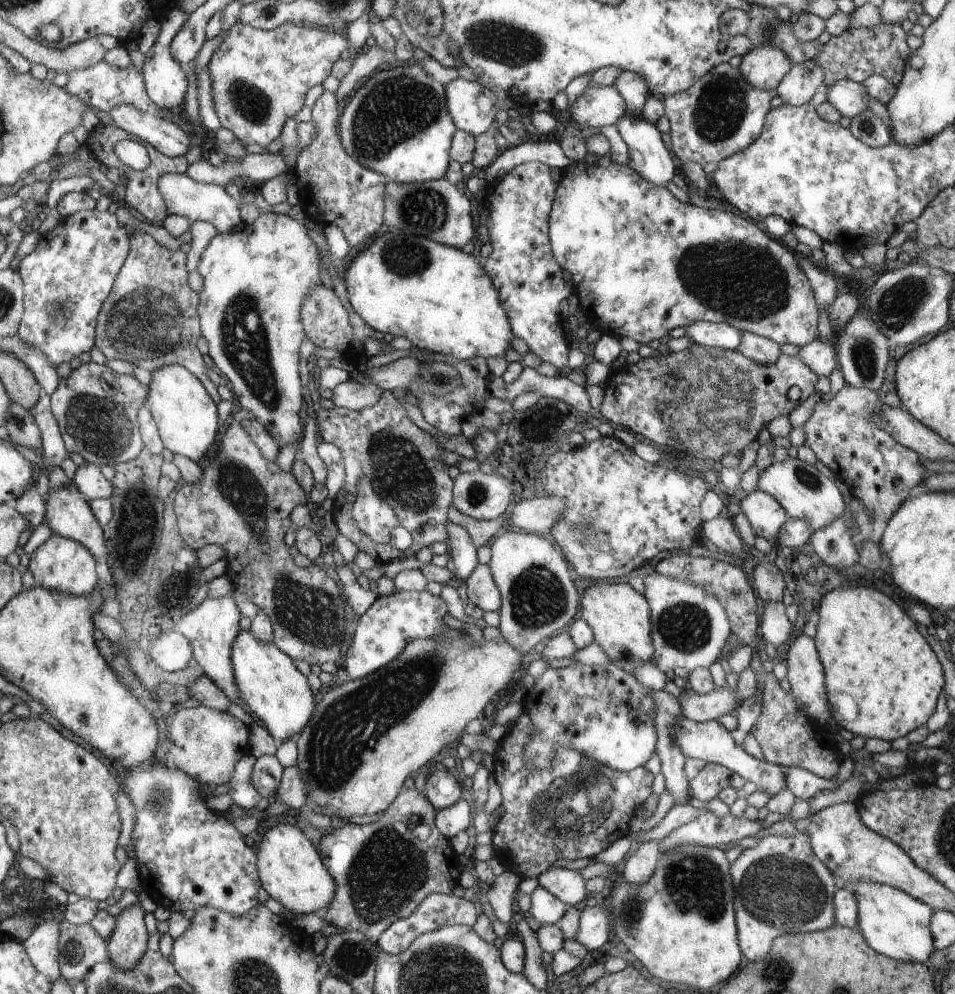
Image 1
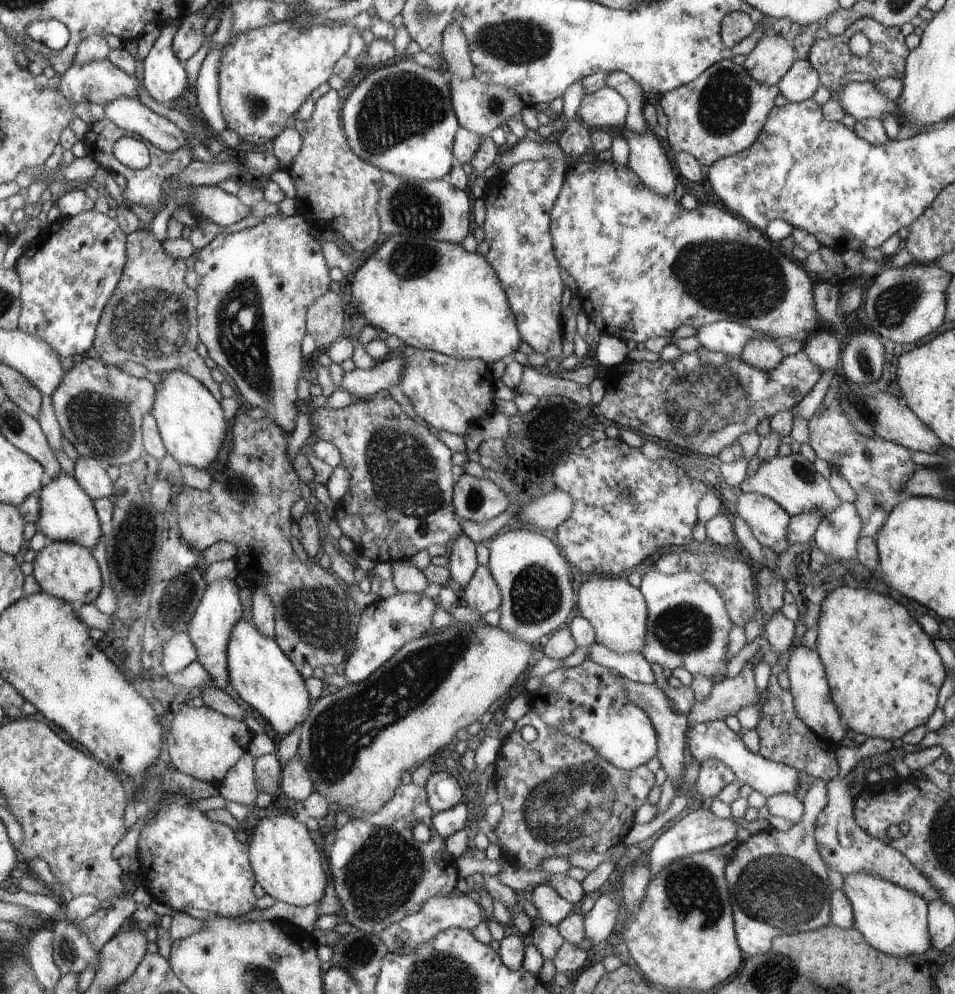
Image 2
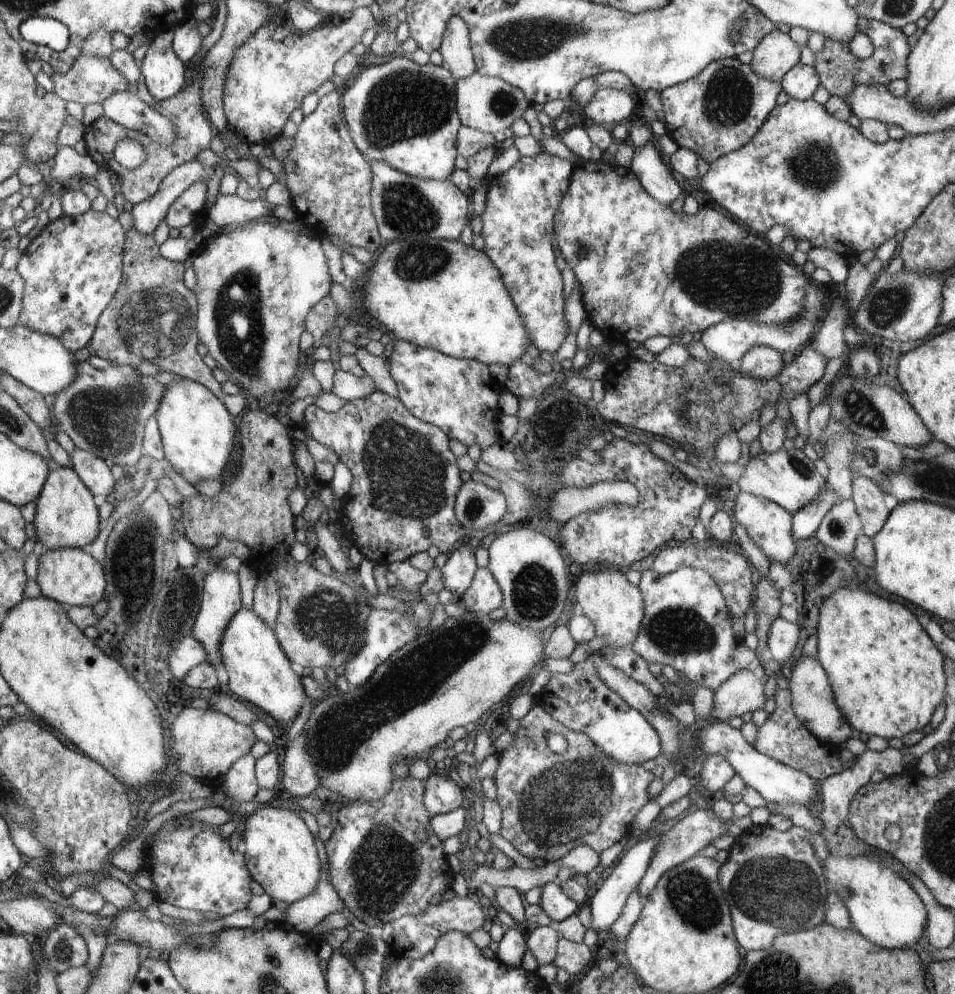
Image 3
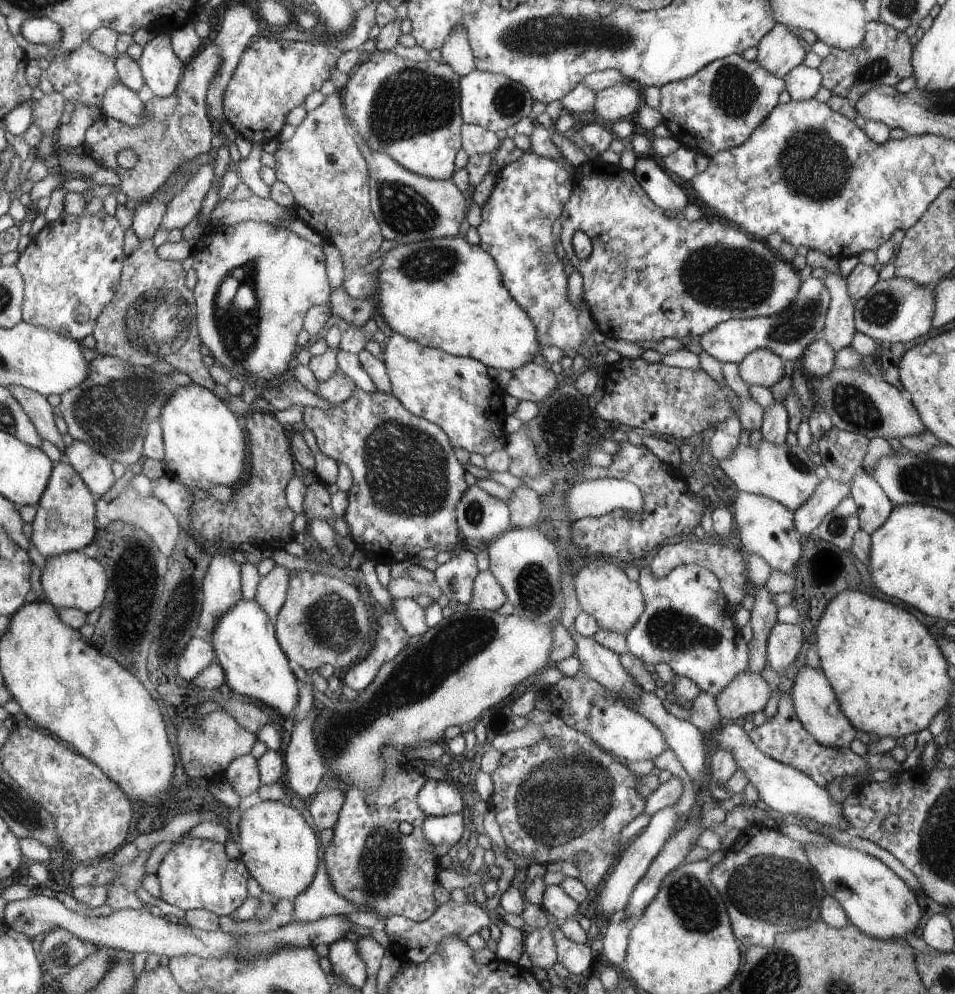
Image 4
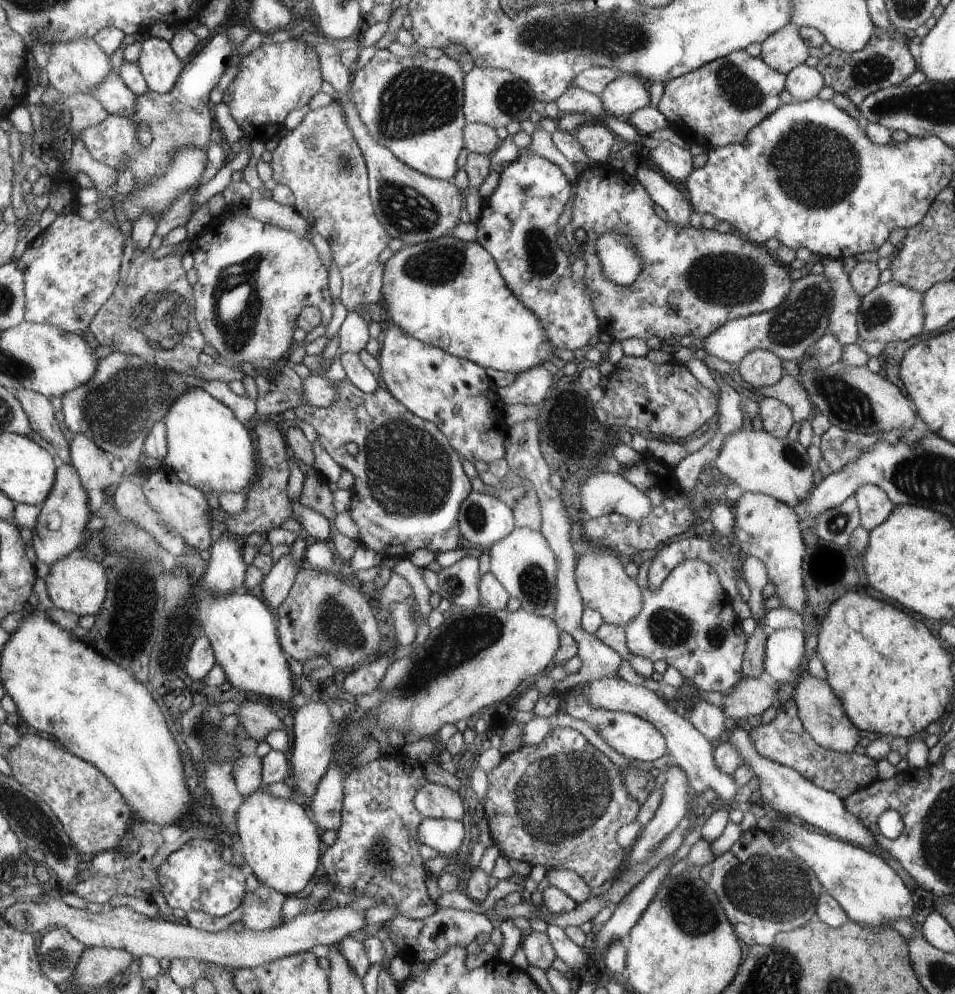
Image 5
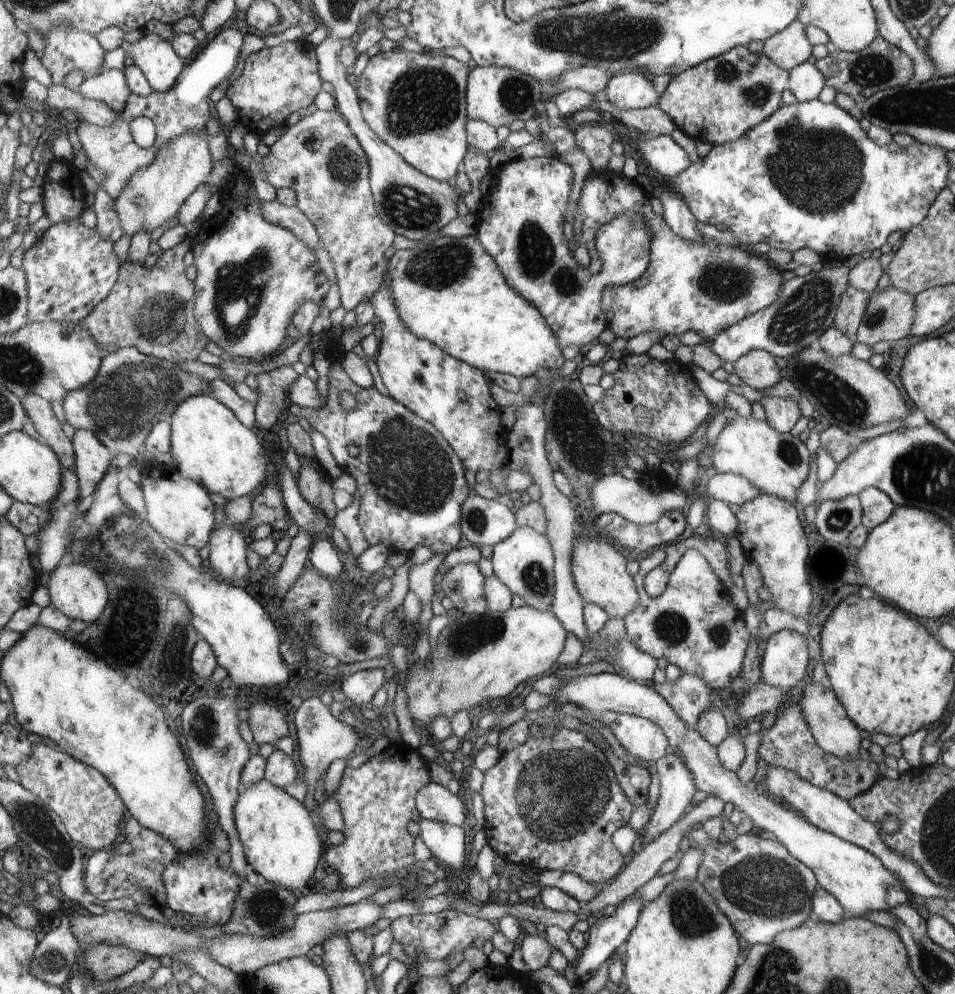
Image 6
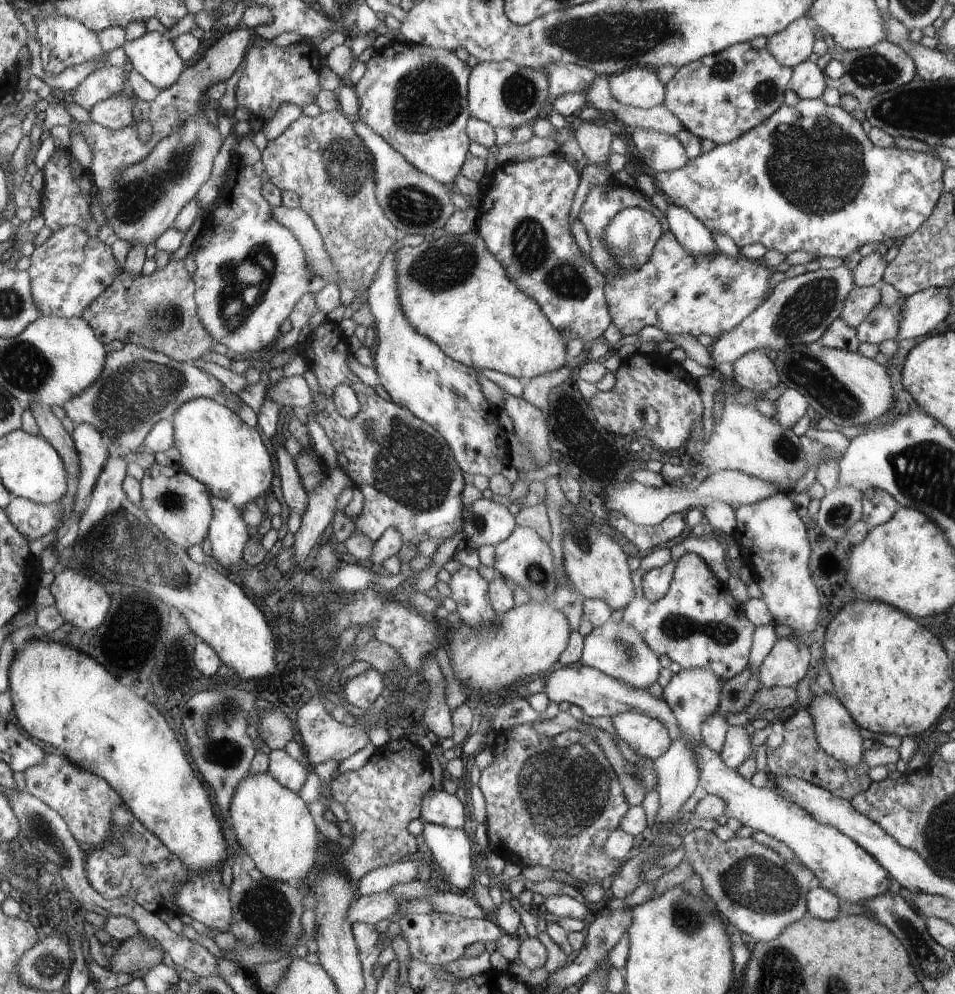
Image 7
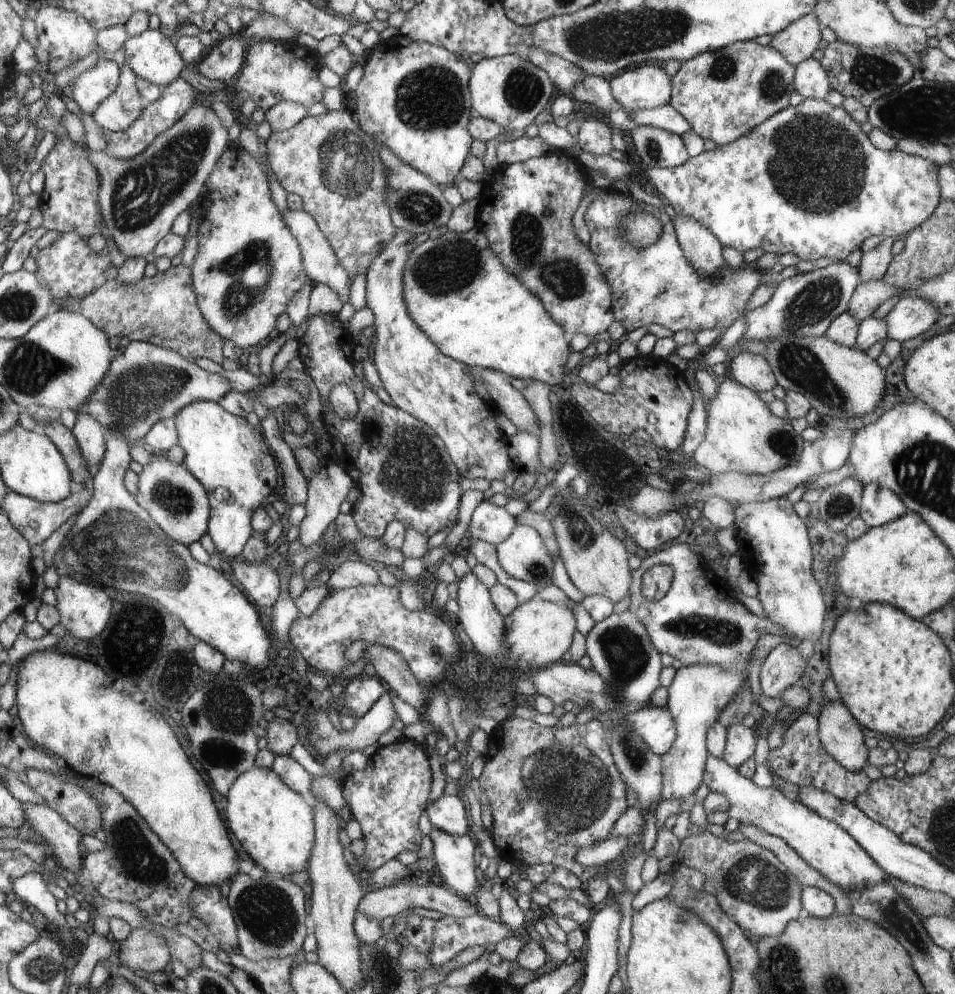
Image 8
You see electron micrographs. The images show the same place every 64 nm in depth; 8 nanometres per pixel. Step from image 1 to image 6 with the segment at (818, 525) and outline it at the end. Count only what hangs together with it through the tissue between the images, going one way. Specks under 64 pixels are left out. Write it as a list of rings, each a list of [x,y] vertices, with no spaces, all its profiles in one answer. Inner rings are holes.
[[[737,415],[727,423],[713,443],[707,464],[718,473],[742,476],[765,494],[796,505],[799,491],[809,477],[812,450],[790,433],[778,433],[768,421]]]

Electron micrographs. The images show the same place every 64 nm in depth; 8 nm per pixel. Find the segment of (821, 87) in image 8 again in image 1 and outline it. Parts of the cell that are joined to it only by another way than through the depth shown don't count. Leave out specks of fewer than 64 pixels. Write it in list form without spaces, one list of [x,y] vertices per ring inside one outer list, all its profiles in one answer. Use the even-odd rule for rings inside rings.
[[[816,60],[793,65],[789,74],[775,88],[784,105],[795,107],[810,103],[818,87],[825,84],[825,69]]]

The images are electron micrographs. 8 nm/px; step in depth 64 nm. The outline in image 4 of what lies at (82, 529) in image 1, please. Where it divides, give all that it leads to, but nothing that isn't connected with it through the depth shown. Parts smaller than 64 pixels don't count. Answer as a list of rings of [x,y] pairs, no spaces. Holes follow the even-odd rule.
[[[61,460],[57,463],[49,488],[36,506],[32,528],[32,544],[44,558],[60,556],[66,552],[83,551],[96,538],[94,496],[77,470],[67,462]]]

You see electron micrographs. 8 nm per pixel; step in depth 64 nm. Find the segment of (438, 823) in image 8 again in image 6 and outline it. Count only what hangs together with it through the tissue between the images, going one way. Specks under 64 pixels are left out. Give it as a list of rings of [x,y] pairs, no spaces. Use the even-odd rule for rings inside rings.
[[[438,783],[422,787],[416,799],[422,819],[461,826],[466,818],[461,798]]]

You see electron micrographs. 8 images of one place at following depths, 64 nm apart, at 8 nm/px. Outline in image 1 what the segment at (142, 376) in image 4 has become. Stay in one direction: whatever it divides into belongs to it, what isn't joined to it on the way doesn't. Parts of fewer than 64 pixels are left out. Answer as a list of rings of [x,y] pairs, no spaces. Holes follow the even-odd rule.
[[[90,361],[74,365],[73,371],[51,396],[51,411],[57,420],[68,454],[80,454],[88,463],[115,466],[136,459],[144,441],[140,431],[139,410],[148,399],[150,388],[132,375],[114,372],[110,367]]]

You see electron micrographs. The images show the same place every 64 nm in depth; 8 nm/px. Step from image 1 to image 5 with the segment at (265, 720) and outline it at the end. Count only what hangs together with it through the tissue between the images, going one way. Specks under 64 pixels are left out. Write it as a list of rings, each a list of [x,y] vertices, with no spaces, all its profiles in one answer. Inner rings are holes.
[[[199,581],[198,613],[216,663],[224,670],[228,683],[244,692],[281,700],[282,704],[293,702],[290,666],[280,648],[280,634],[276,634],[274,616],[264,602],[241,589],[234,593],[210,593]]]

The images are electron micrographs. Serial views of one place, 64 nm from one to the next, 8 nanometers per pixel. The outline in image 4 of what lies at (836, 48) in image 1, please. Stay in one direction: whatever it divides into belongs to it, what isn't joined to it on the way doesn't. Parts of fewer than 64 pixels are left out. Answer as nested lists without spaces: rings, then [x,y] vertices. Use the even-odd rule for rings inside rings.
[[[869,22],[867,35],[863,46],[846,50],[830,47],[830,54],[821,60],[818,71],[822,74],[823,85],[832,92],[853,103],[858,102],[862,96],[878,87],[894,87],[910,76],[914,69],[914,40],[906,36],[906,32],[898,31],[884,22]],[[912,54],[912,64],[910,64]]]

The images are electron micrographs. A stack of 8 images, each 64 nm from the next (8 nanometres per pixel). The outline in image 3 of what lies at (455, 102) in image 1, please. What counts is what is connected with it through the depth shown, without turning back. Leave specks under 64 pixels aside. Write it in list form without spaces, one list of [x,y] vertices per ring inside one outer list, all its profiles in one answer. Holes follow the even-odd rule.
[[[474,72],[468,78],[457,81],[457,109],[461,114],[462,124],[484,134],[494,135],[500,130],[506,130],[508,126],[513,126],[518,119],[523,118],[528,101],[529,98],[520,88],[508,84],[501,77]]]

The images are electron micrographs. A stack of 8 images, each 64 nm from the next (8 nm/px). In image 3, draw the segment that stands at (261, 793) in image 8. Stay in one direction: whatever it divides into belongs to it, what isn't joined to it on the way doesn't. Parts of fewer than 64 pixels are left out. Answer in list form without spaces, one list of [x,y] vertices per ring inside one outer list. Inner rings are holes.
[[[266,804],[248,808],[242,832],[241,850],[248,862],[249,872],[272,901],[292,904],[309,896],[321,883],[320,858],[316,840],[308,826],[288,810]]]

